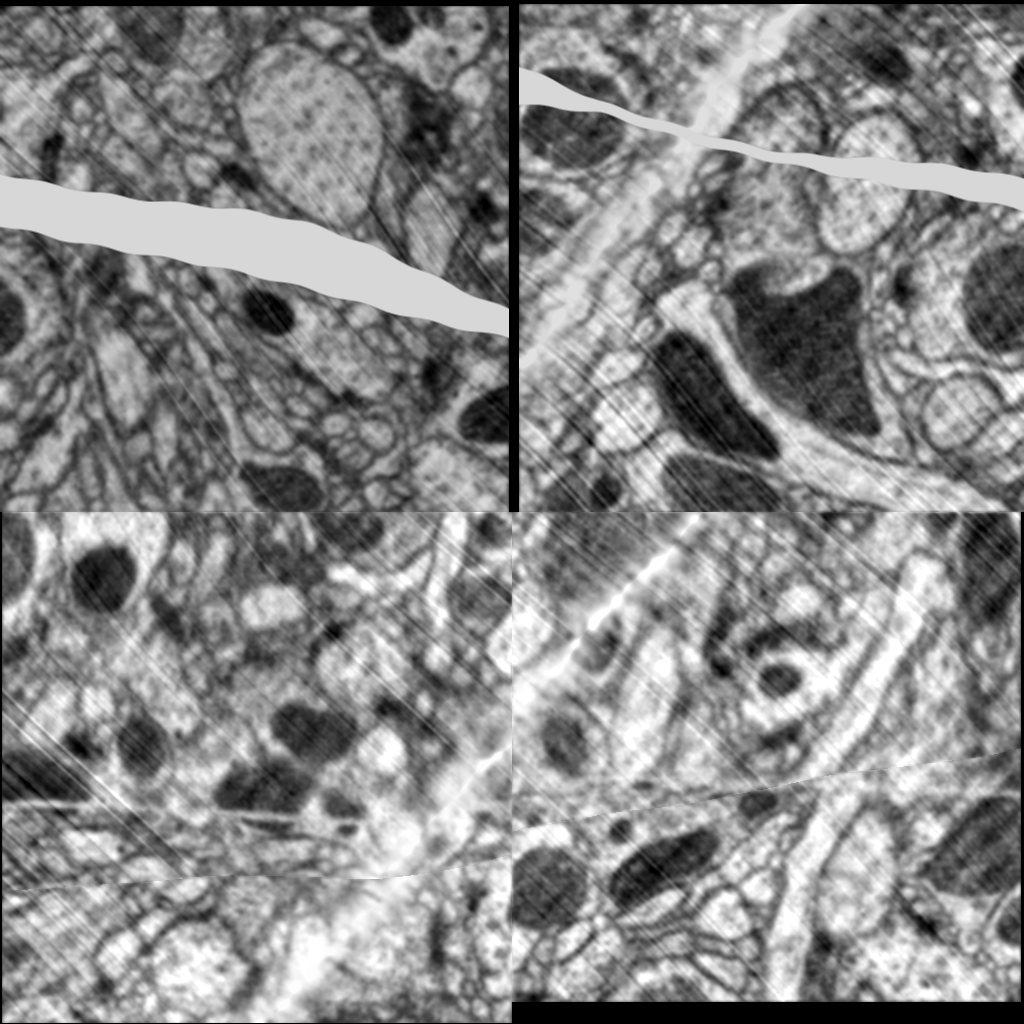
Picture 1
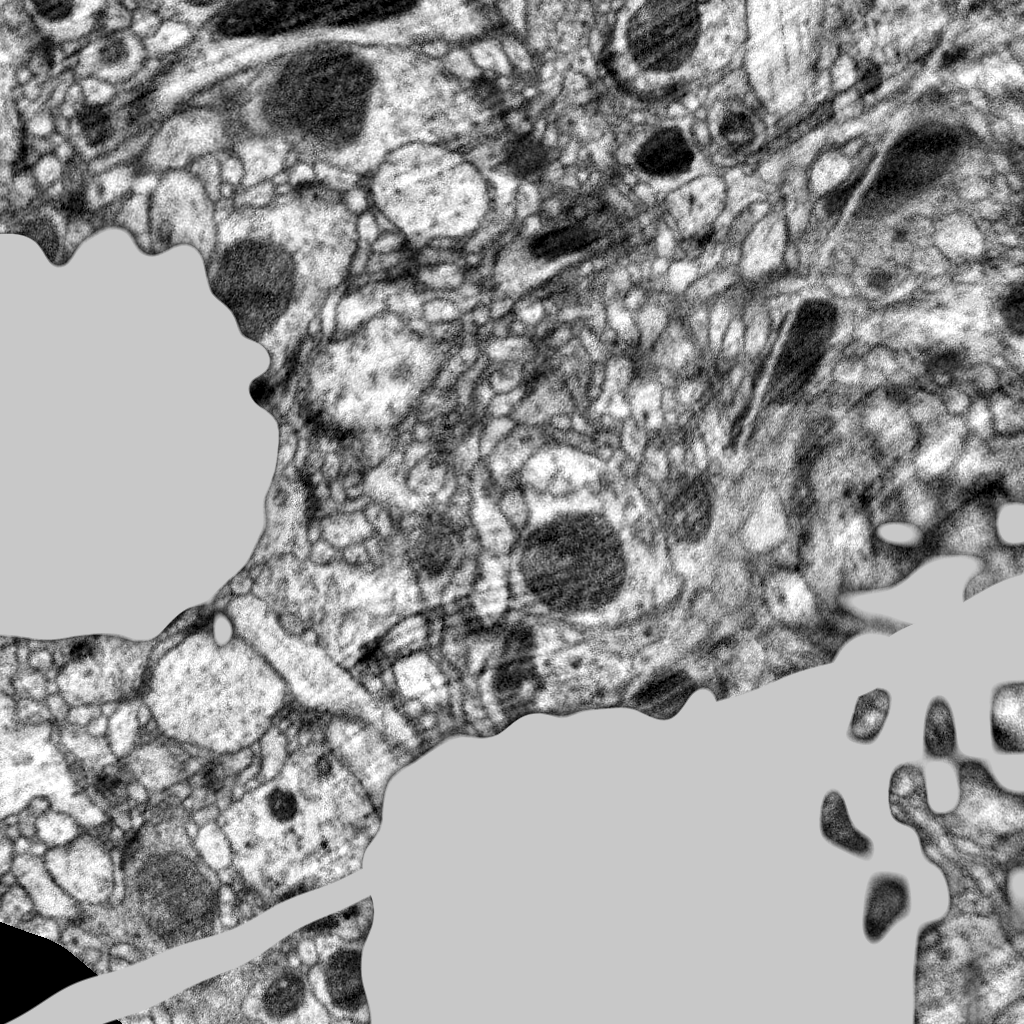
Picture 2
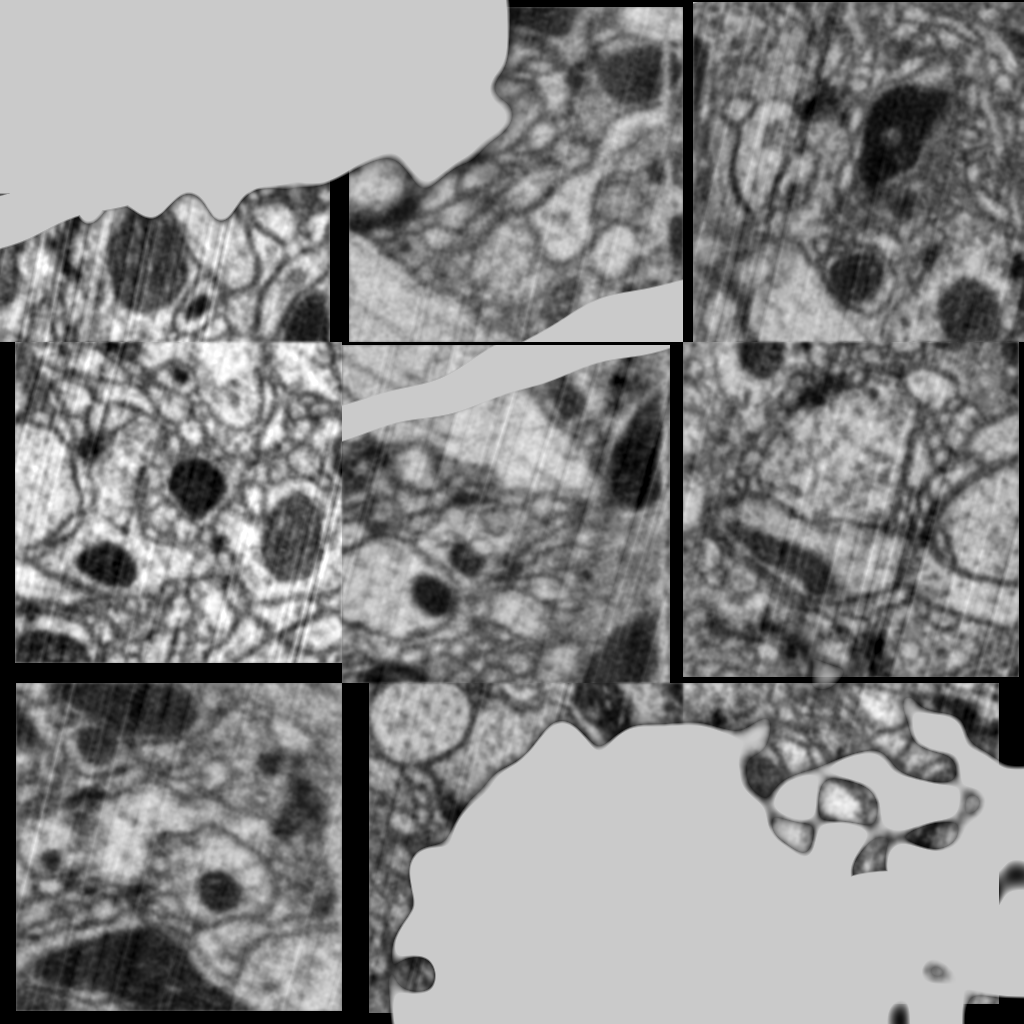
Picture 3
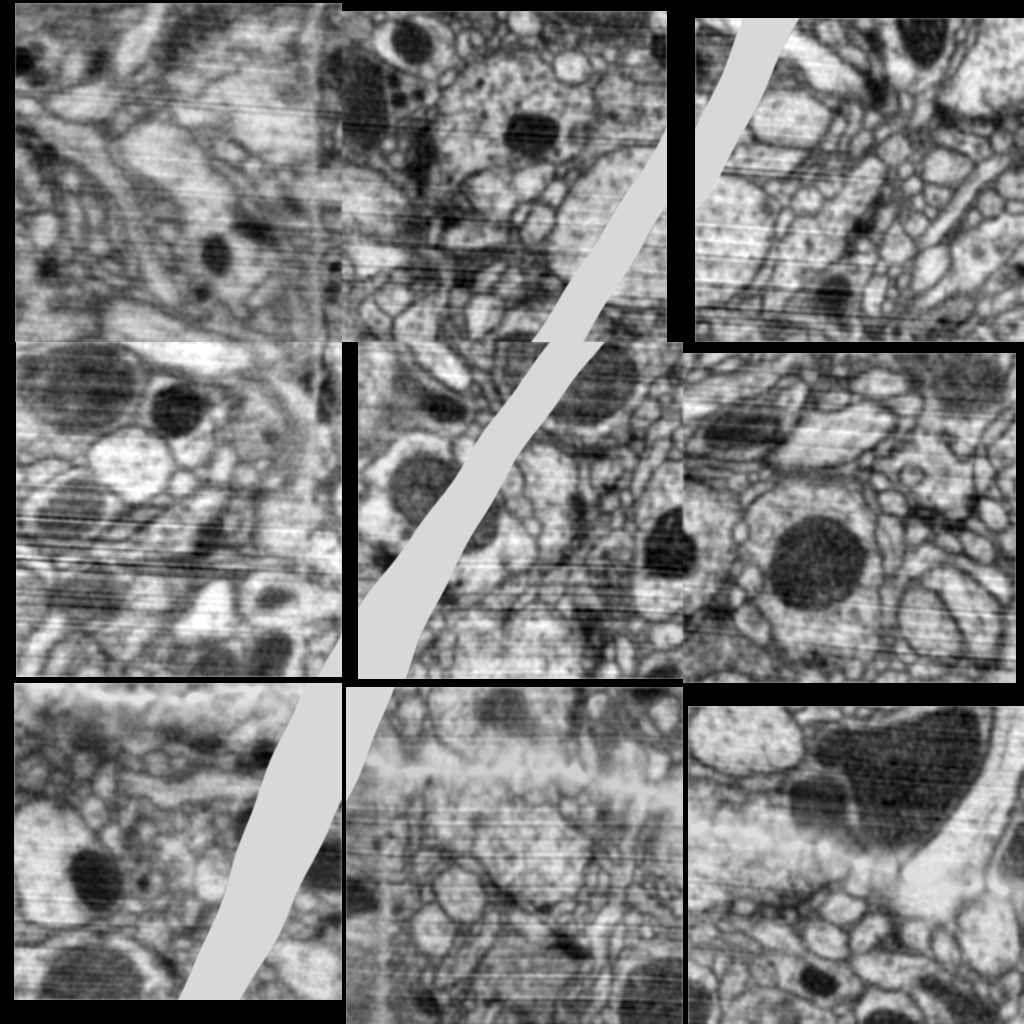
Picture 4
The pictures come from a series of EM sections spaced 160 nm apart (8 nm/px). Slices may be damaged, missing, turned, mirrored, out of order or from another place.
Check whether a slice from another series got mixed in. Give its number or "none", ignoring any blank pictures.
none

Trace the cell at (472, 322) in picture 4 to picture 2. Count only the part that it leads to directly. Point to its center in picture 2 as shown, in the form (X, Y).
(409, 633)

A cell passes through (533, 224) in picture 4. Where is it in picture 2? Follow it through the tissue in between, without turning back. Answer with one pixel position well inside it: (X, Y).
(273, 745)

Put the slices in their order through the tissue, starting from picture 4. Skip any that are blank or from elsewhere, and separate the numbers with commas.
4, 1, 2, 3

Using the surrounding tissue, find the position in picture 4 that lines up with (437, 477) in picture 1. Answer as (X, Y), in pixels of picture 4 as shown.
(976, 99)

